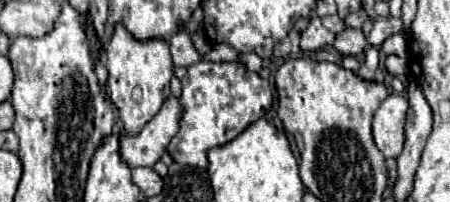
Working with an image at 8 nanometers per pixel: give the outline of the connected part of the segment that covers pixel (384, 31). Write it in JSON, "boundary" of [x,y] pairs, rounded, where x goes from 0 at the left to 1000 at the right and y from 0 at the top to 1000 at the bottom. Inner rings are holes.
{"boundary":[[[858,89],[858,99],[840,109],[840,119],[831,119],[831,139],[827,139],[818,178],[818,208],[827,228],[844,233],[862,178],[871,178],[871,168],[893,168],[893,158],[898,158],[898,109],[893,109],[893,89],[884,89],[884,99]]]}

